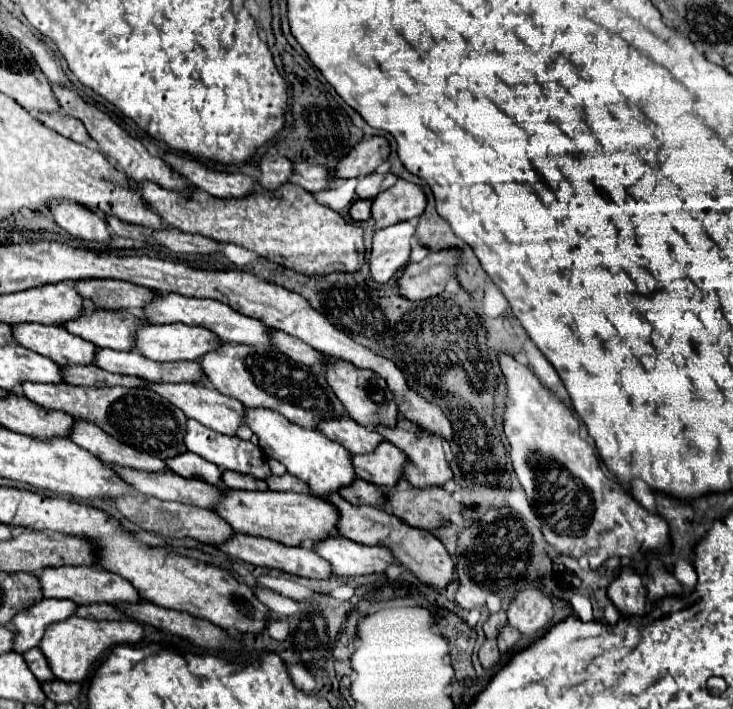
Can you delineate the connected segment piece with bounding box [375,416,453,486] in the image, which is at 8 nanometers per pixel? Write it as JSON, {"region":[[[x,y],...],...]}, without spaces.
{"region":[[[405,416],[397,418],[395,426],[383,426],[377,424],[375,428],[387,442],[395,444],[405,456],[407,456],[407,464],[403,468],[403,476],[413,484],[413,486],[441,486],[445,482],[449,482],[453,478],[453,472],[449,468],[449,464],[445,462],[443,456],[443,440],[437,434],[431,434],[427,430],[421,430],[417,424],[413,424],[411,420],[407,420]]]}

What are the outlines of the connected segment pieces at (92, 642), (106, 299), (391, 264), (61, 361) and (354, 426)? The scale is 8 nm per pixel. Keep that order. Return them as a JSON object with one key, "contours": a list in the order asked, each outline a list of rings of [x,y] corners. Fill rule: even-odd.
{"contours":[[[[69,616],[67,620],[47,626],[45,636],[39,642],[39,650],[47,658],[51,672],[65,682],[83,682],[89,670],[107,654],[115,644],[137,644],[143,636],[143,626],[131,620],[87,620],[79,616]]],[[[77,280],[75,290],[85,302],[91,302],[95,308],[101,310],[143,308],[153,298],[151,290],[123,280]]],[[[399,222],[397,226],[383,228],[373,236],[373,250],[369,258],[371,278],[379,284],[387,282],[399,268],[409,262],[411,240],[415,236],[413,222]]],[[[21,322],[11,324],[11,332],[17,344],[51,358],[59,366],[91,364],[95,358],[95,346],[75,338],[61,326]]],[[[347,414],[319,422],[319,432],[323,432],[329,440],[347,448],[351,454],[371,452],[379,442],[383,442],[383,438],[379,438],[375,430],[367,430]]]]}

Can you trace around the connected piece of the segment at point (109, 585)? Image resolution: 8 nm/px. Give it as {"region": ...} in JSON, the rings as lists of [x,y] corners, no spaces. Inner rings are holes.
{"region":[[[59,566],[59,568],[45,568],[41,570],[39,586],[43,592],[43,598],[65,598],[73,600],[75,604],[89,604],[89,602],[139,602],[139,594],[135,588],[123,580],[121,576],[115,576],[107,570],[101,570],[97,566]]]}

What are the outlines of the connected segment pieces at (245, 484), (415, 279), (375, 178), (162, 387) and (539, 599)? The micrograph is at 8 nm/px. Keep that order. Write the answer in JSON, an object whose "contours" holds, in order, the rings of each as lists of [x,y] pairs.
{"contours":[[[[225,470],[223,472],[223,482],[229,486],[229,488],[243,488],[243,490],[267,490],[267,484],[263,480],[257,480],[257,478],[251,478],[249,474],[237,474],[237,472],[229,472]]],[[[459,250],[429,252],[419,264],[407,264],[399,276],[399,294],[407,300],[427,300],[443,292],[445,284],[455,278]]],[[[385,172],[385,174],[367,174],[359,180],[357,184],[357,196],[359,198],[367,198],[367,200],[373,200],[379,192],[391,188],[393,184],[397,182],[397,176],[393,176],[391,172]]],[[[147,382],[147,388],[157,392],[159,396],[163,396],[165,400],[169,400],[173,406],[181,408],[187,418],[193,418],[199,424],[203,424],[203,426],[207,426],[207,428],[211,428],[215,432],[233,436],[237,432],[237,428],[243,426],[243,410],[245,410],[245,406],[239,400],[233,400],[233,398],[229,398],[225,394],[219,394],[211,386],[197,386],[197,384],[189,384],[189,382],[183,382],[183,384]]],[[[527,588],[521,590],[507,608],[509,624],[517,628],[525,636],[535,636],[547,626],[551,626],[553,618],[553,604],[547,594],[543,594],[539,588]]]]}

